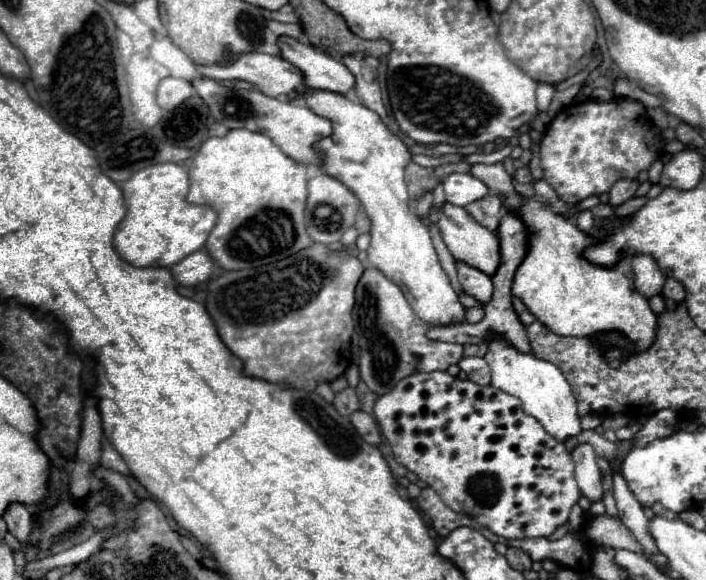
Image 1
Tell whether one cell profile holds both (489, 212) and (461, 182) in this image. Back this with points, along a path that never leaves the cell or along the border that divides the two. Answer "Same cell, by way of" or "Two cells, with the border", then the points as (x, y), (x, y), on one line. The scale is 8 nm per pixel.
Two cells, with the border (464, 207), (467, 206), (469, 203), (472, 203), (473, 201), (477, 201), (477, 199), (482, 199), (483, 197), (490, 195), (492, 192)

